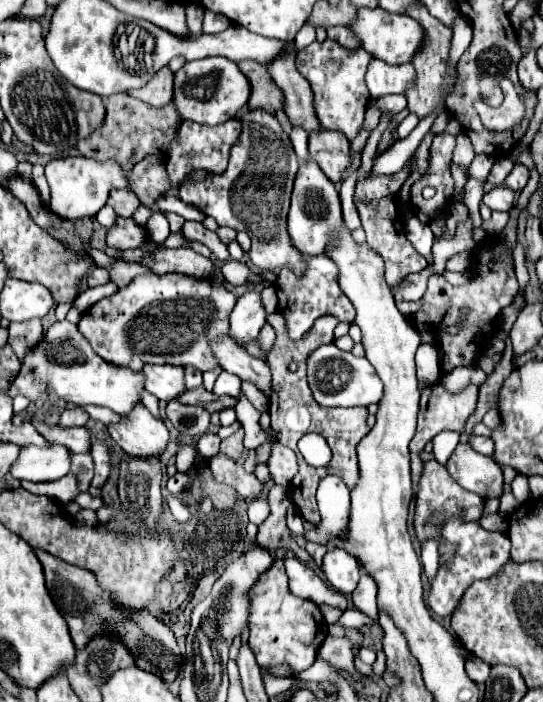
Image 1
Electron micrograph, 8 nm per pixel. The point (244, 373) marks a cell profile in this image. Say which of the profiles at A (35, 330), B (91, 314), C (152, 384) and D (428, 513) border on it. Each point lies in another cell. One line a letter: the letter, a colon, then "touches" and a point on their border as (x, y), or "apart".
A: apart
B: touches (211, 350)
C: apart
D: apart

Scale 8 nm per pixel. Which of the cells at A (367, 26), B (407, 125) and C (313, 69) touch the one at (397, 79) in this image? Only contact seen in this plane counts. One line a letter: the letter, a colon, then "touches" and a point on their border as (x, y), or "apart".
A: touches (390, 63)
B: apart
C: touches (365, 82)

